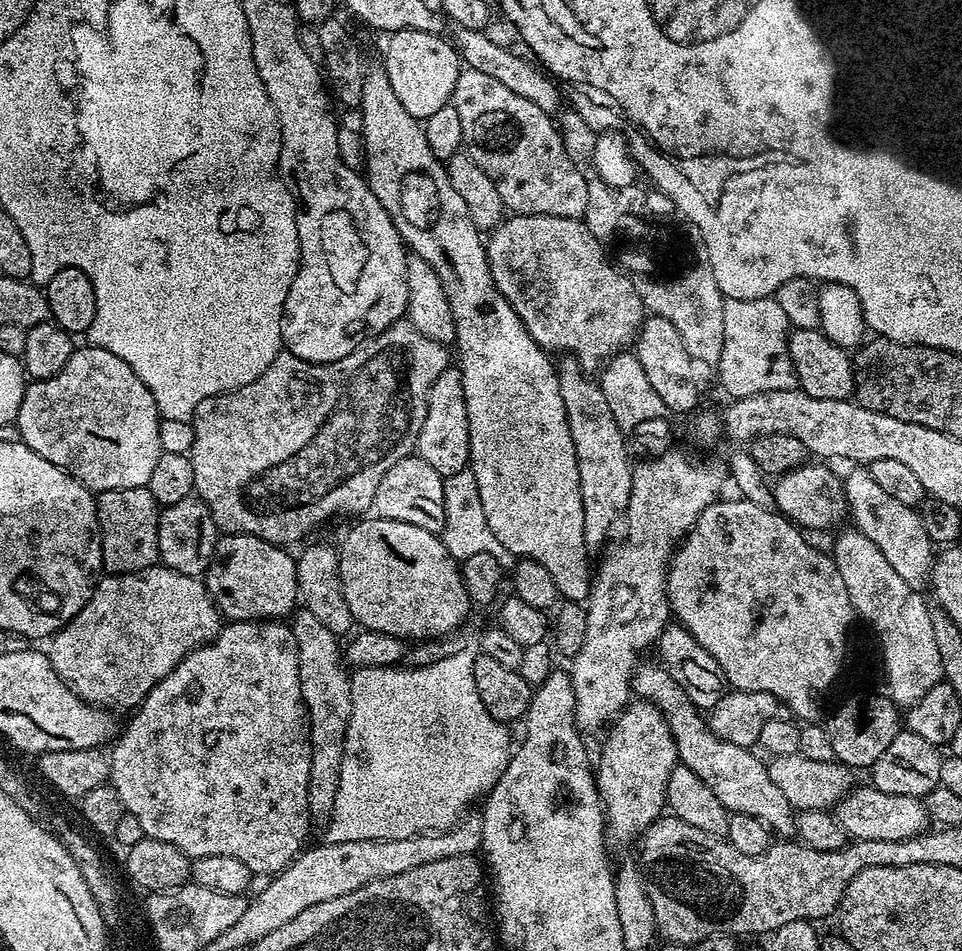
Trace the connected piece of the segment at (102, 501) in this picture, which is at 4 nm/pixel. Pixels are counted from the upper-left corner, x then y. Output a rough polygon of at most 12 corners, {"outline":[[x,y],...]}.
{"outline":[[147,487],[101,492],[108,574],[159,561],[161,505]]}

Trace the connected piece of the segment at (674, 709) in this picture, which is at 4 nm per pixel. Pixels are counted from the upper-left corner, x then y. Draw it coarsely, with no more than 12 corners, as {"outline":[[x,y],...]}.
{"outline":[[656,662],[631,691],[655,705],[679,763],[729,813],[795,835],[797,809],[753,749],[708,729],[701,709]]}

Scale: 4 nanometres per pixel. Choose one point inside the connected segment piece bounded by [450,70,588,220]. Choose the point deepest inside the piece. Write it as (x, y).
(516, 144)

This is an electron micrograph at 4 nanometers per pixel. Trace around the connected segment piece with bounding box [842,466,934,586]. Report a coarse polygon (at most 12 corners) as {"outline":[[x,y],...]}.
{"outline":[[867,467],[842,486],[855,529],[884,563],[917,585],[934,543],[917,509]]}

